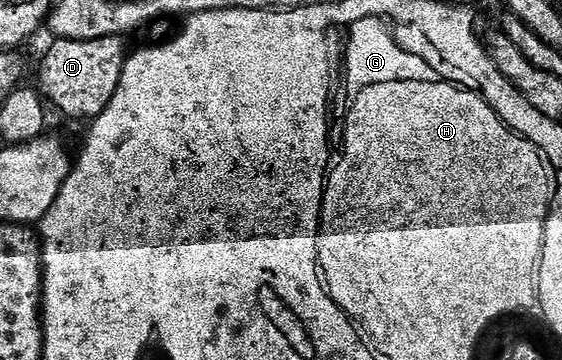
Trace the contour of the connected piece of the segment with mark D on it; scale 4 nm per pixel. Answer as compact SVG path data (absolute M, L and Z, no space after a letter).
M122 34L91 41L62 36L56 39L43 58L39 72L41 90L67 117L93 120L104 111L117 90L129 57L128 39Z

